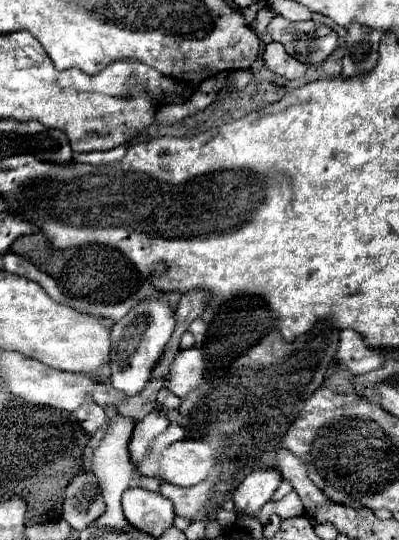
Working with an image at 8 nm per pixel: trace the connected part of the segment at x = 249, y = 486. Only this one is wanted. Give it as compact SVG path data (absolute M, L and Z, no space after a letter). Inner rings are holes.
M256 469L252 471L234 491L234 505L238 513L256 517L260 507L268 503L282 483L282 475L276 469Z

